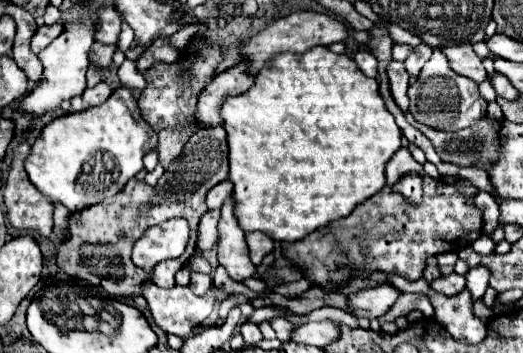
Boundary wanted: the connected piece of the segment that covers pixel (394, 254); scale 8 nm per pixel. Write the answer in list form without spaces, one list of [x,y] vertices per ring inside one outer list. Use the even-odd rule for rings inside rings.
[[[404,146],[388,162],[386,178],[386,186],[366,202],[358,204],[350,216],[334,220],[298,242],[282,244],[284,256],[296,268],[306,272],[312,286],[320,286],[324,292],[334,292],[344,288],[350,280],[364,278],[370,272],[398,274],[412,282],[422,278],[428,256],[458,252],[480,238],[482,212],[472,204],[478,188],[468,180],[464,180],[462,186],[450,186],[442,180],[430,178],[422,164],[418,164]],[[402,174],[418,174],[424,178],[424,194],[418,206],[410,206],[402,194],[394,192],[394,182],[398,182]]]

